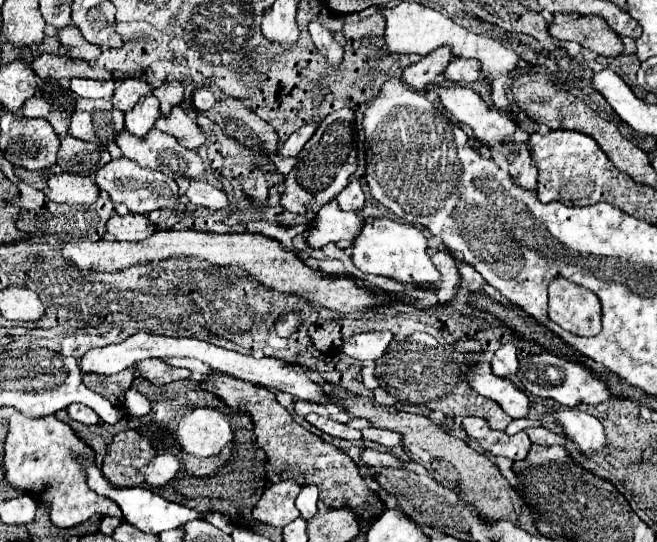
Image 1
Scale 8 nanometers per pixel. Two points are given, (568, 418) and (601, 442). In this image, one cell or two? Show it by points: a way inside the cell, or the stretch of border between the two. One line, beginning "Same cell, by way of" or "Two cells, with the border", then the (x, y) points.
Same cell, by way of (586, 431)

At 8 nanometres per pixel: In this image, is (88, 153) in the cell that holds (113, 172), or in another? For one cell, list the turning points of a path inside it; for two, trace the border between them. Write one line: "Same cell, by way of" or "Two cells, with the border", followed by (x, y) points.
Two cells, with the border (94, 177), (96, 171), (102, 169), (104, 165), (110, 163), (110, 161), (112, 161), (113, 159)

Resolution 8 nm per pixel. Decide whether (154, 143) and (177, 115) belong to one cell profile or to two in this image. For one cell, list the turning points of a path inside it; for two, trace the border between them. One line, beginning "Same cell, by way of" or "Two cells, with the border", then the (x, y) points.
Two cells, with the border (155, 128), (168, 135), (173, 135), (182, 147), (196, 150)

